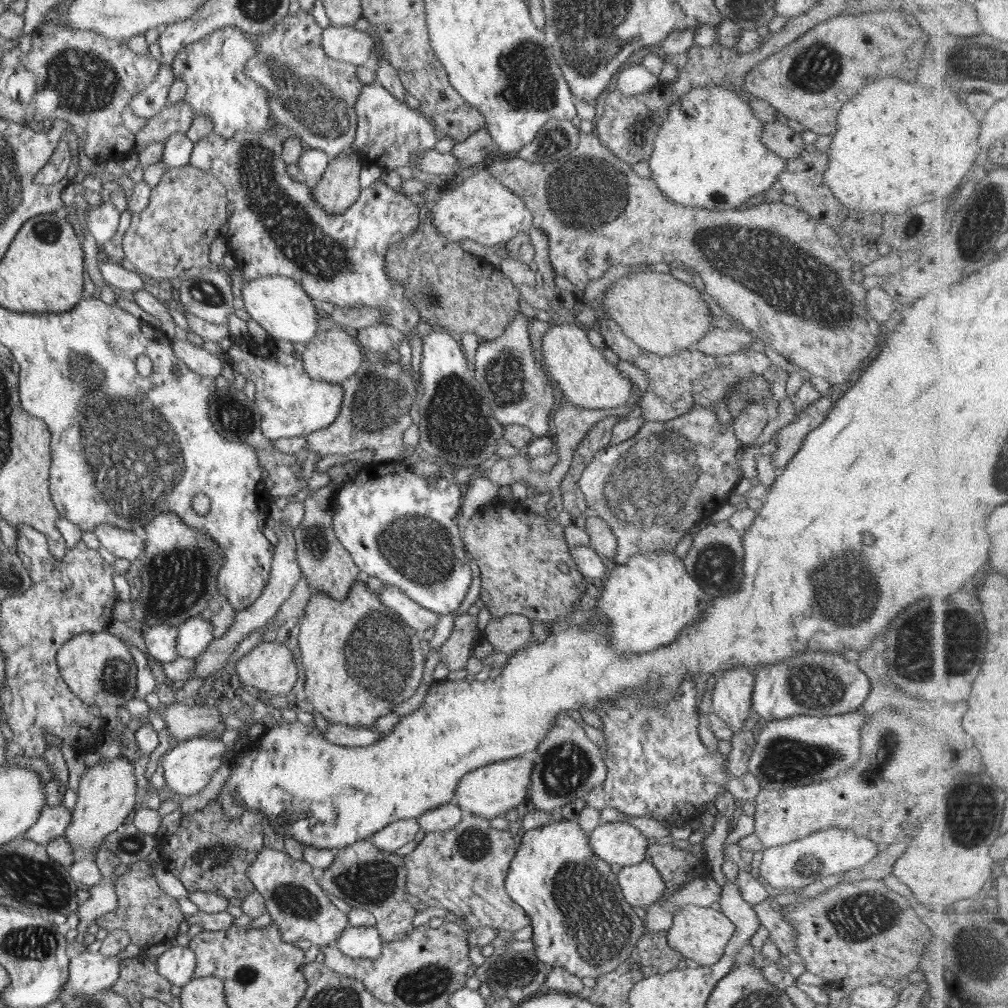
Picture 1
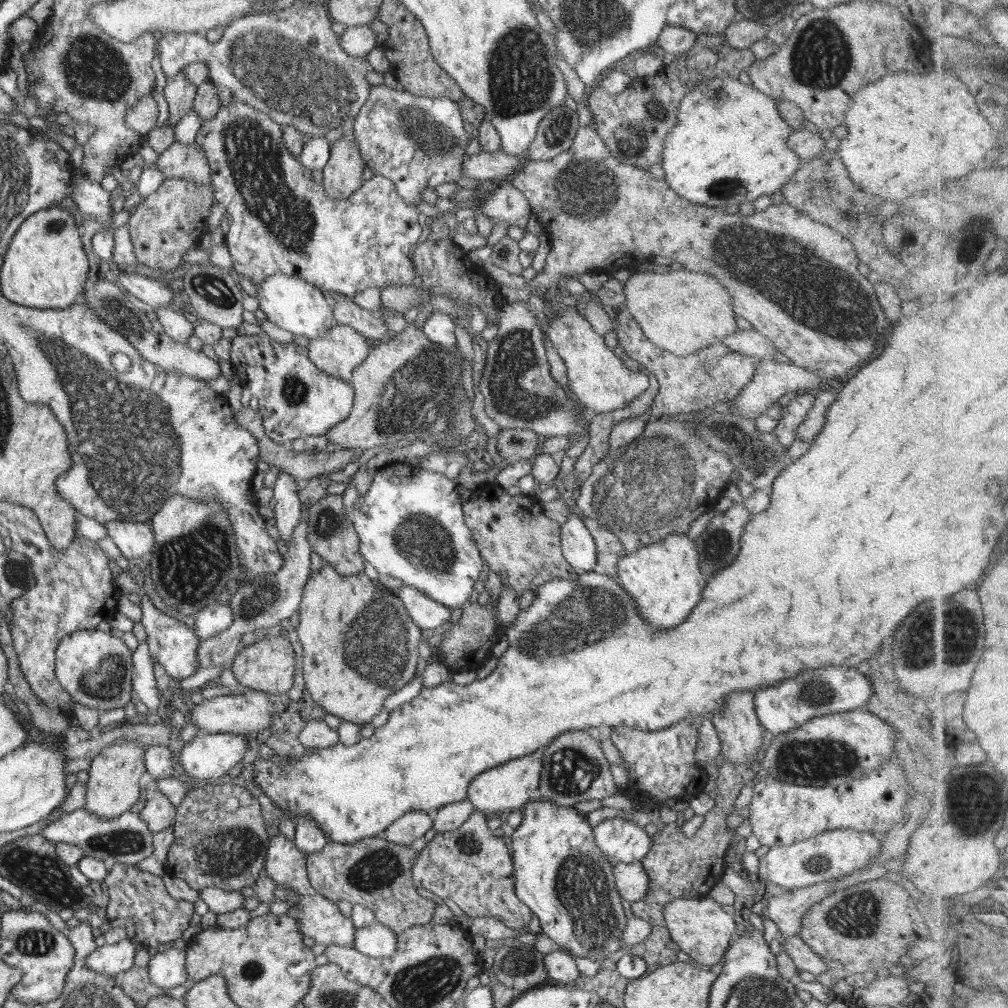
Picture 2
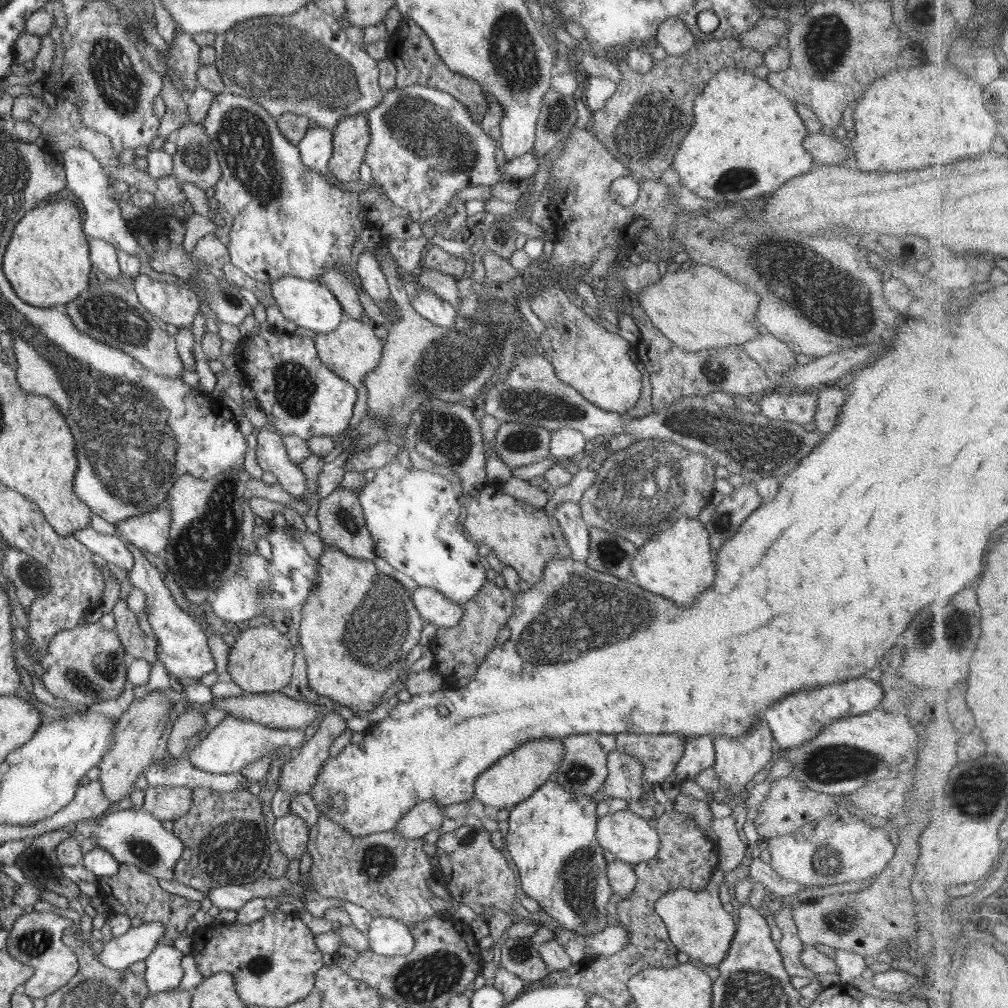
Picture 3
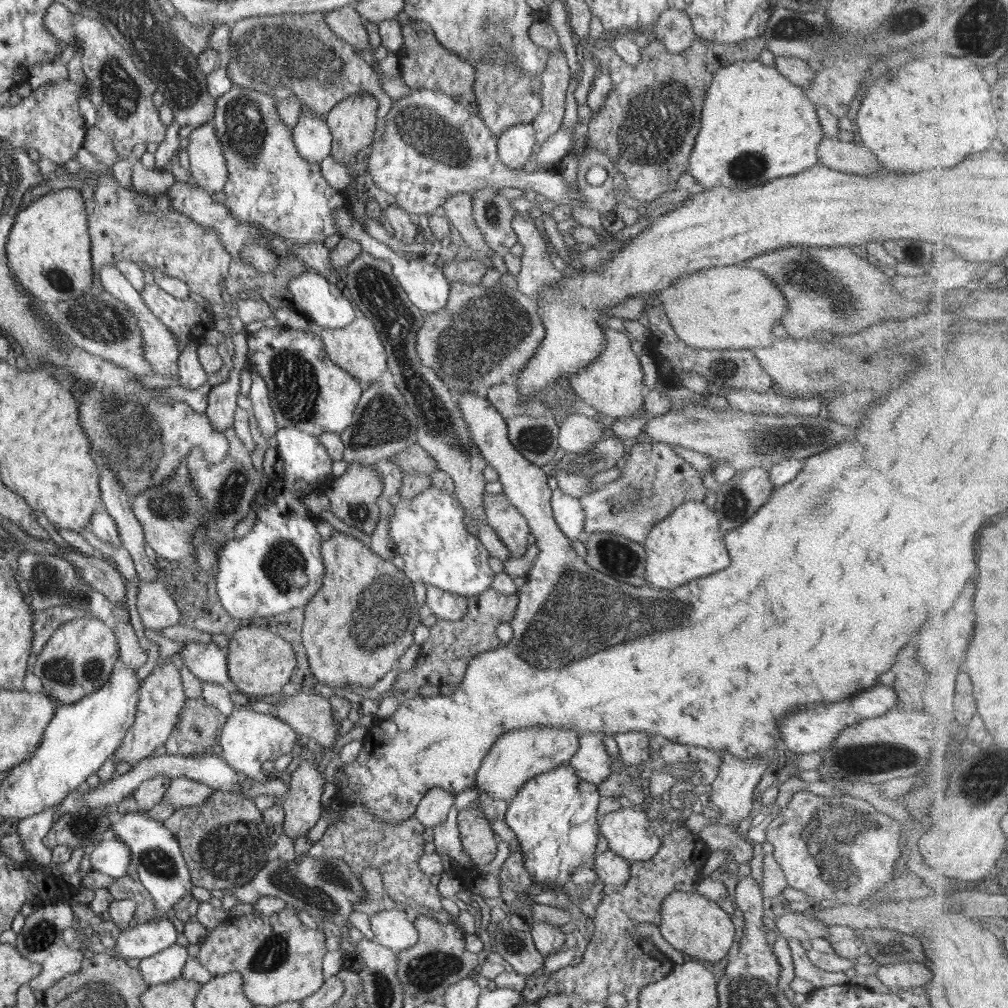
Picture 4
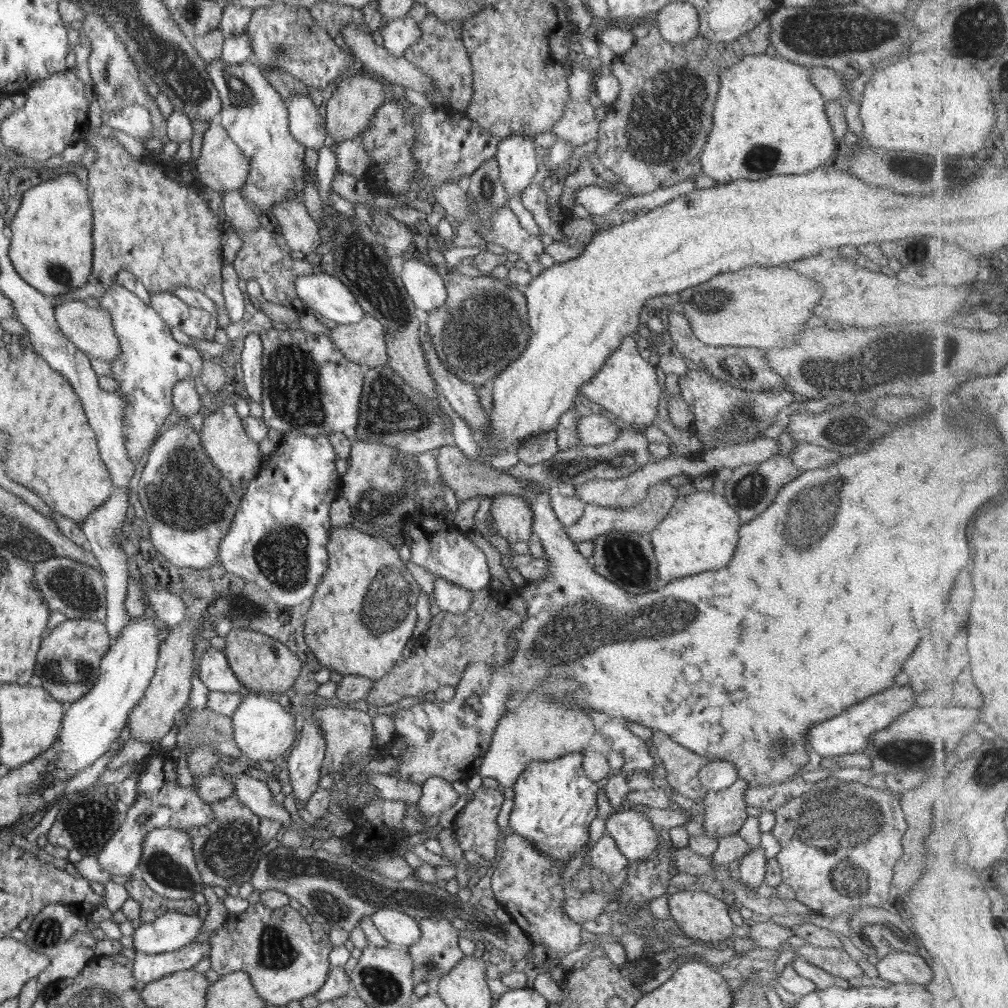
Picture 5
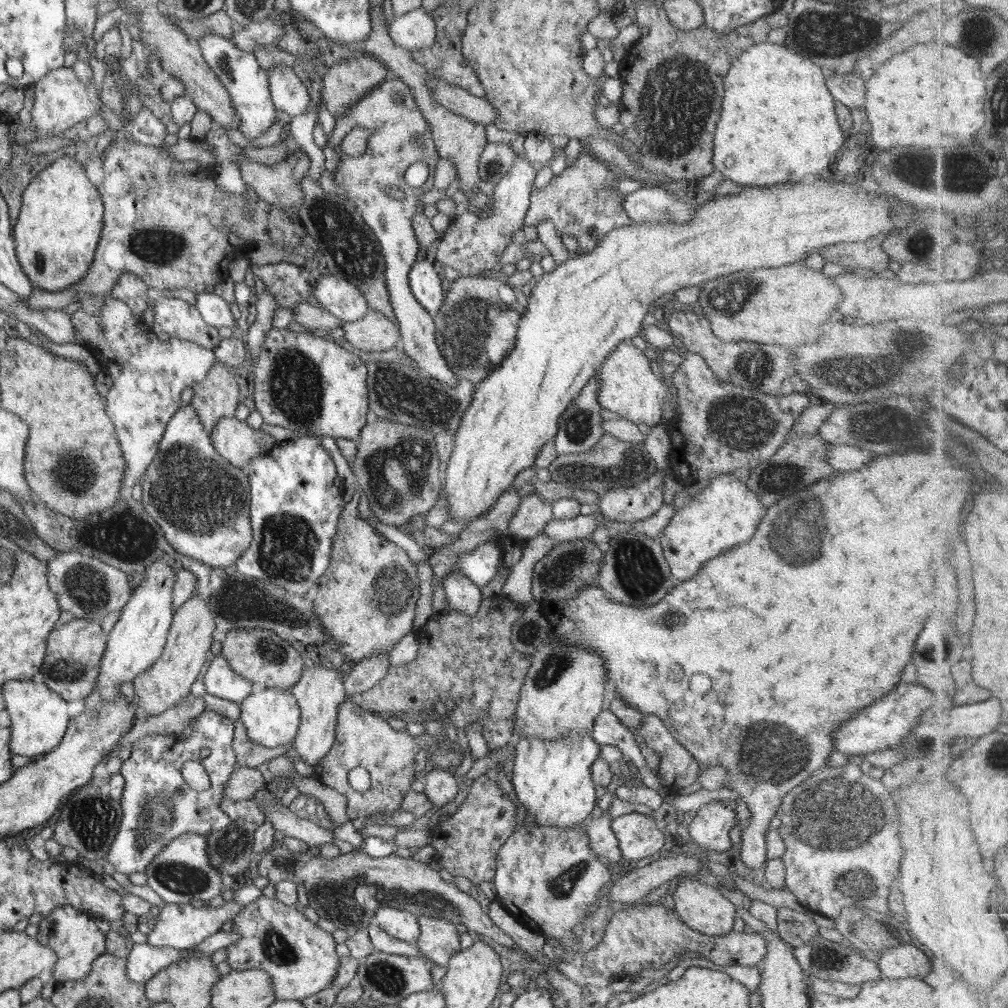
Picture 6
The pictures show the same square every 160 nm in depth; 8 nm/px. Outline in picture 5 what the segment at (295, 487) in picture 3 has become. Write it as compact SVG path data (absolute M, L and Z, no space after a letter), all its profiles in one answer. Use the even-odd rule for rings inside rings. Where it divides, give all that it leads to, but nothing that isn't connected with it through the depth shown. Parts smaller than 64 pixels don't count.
M251 333L244 338L241 352L242 376L246 392L252 401L262 400L262 339L259 334Z

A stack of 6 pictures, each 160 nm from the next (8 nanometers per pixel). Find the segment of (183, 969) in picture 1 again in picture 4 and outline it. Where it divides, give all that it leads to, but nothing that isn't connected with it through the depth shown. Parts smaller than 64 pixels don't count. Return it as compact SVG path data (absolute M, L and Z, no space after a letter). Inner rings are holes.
M176 944L142 959L138 969L149 985L170 982L181 976L188 957L188 949Z

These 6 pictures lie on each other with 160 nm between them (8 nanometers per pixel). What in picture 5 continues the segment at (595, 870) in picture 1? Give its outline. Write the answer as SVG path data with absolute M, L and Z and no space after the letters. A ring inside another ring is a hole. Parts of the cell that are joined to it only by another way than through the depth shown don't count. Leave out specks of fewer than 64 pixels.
M582 752L551 761L532 761L513 784L514 805L509 825L545 855L568 861L588 842L590 822L598 814L596 800L602 786L590 780L583 769Z

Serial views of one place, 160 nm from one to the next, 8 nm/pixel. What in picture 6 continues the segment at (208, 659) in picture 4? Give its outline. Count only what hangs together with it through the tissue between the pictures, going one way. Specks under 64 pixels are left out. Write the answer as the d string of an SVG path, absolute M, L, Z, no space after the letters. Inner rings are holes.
M222 655L214 658L204 674L206 693L241 703L252 693L252 683L231 670Z

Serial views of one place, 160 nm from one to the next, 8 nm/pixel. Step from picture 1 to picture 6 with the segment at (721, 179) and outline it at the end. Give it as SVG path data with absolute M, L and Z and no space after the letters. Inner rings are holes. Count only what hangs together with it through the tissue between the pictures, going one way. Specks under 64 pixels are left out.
M762 42L742 51L723 78L726 92L715 129L712 154L715 173L746 187L772 187L780 185L780 182L804 180L804 176L820 176L840 158L844 148L844 132L834 111L834 98L825 81L821 66L784 45Z

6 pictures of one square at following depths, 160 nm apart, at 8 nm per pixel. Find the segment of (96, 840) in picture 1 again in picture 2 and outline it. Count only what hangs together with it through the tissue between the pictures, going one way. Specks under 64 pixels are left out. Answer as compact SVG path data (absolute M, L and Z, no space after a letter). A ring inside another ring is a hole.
M118 740L112 746L104 748L91 762L89 779L86 785L84 809L103 819L113 819L130 811L138 802L140 791L147 779L145 767L146 747L136 740Z

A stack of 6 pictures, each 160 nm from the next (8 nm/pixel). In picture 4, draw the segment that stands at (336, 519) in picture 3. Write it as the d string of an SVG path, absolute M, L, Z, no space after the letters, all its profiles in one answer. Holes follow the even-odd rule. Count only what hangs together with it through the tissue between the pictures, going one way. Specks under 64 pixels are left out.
M352 461L347 464L345 473L341 476L335 477L328 490L324 494L329 498L329 505L331 511L344 521L348 526L354 526L358 530L367 534L367 538L372 534L376 527L382 523L382 515L378 507L378 498L382 494L384 485L380 481L380 474L374 469L374 465L363 465Z

